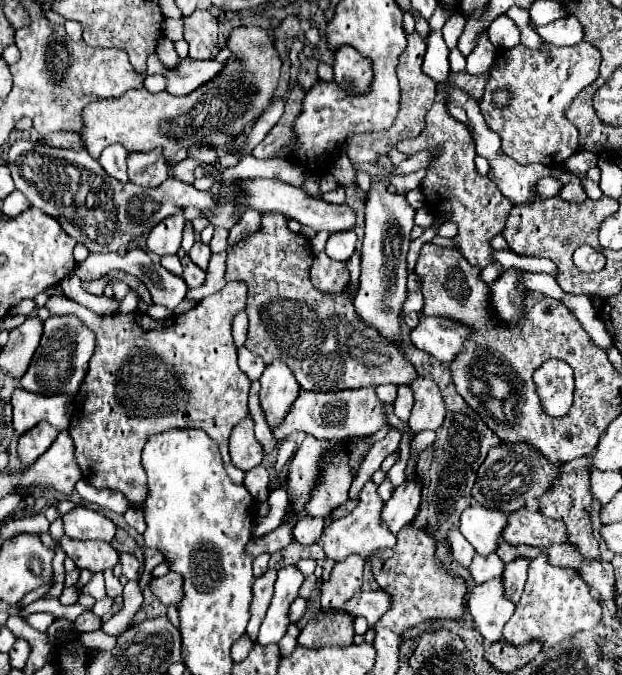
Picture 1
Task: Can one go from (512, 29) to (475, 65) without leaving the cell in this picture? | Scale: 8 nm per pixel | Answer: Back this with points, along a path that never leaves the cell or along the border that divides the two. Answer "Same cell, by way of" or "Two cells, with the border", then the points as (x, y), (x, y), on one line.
Two cells, with the border (484, 29), (487, 32), (487, 35), (490, 37), (490, 42), (494, 44), (498, 52)

